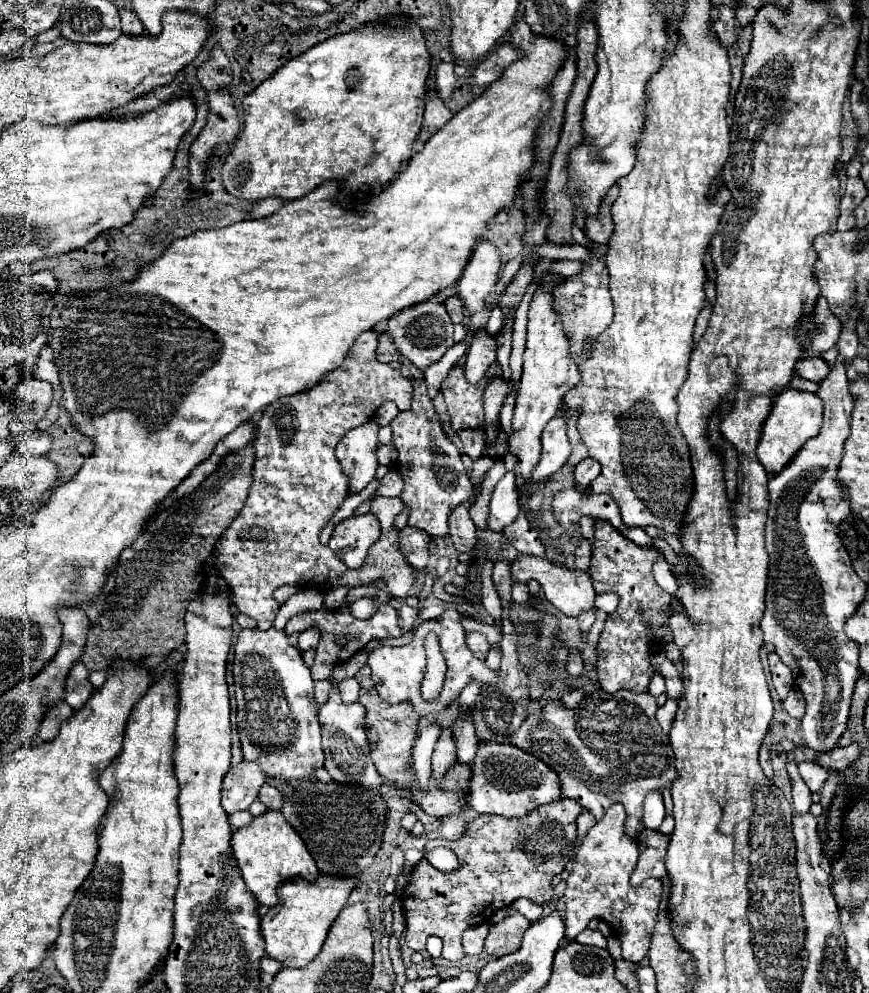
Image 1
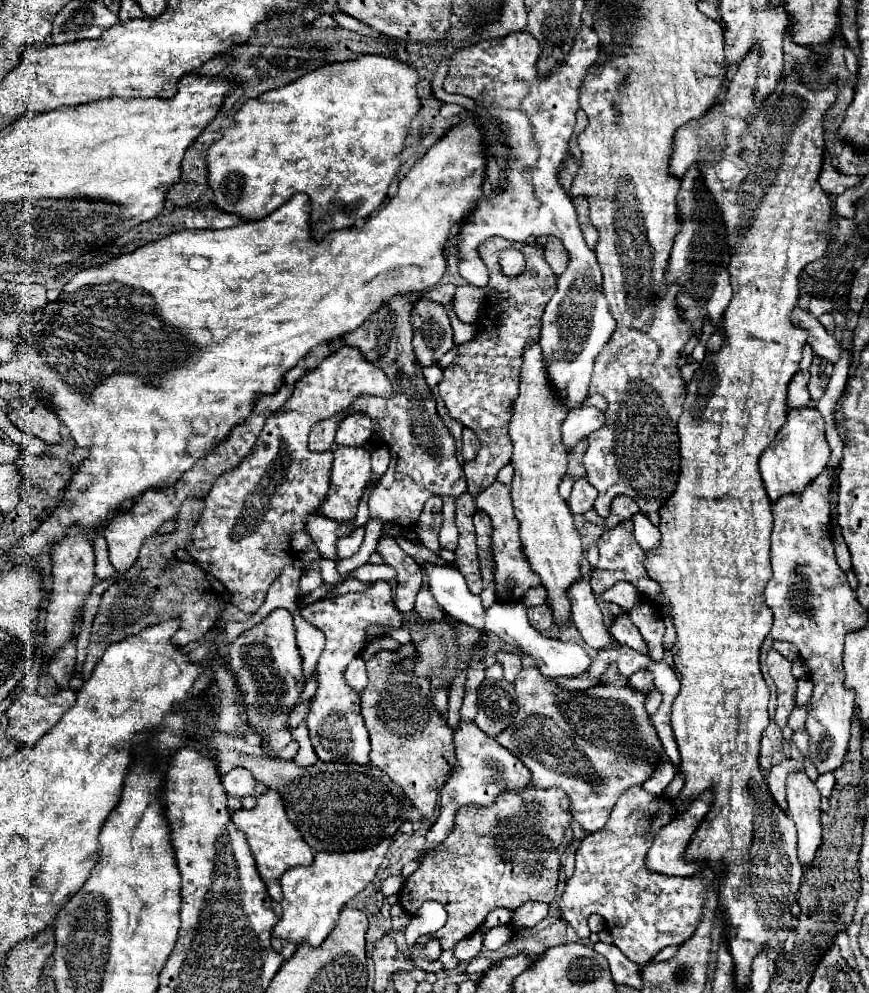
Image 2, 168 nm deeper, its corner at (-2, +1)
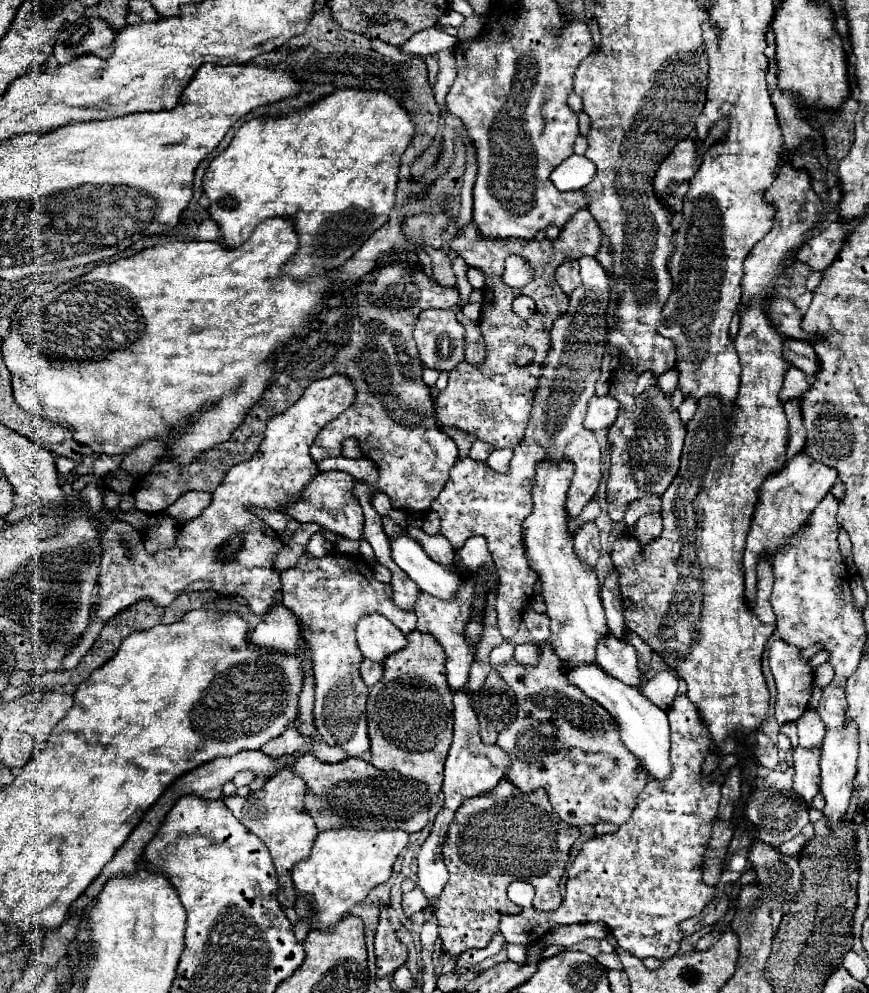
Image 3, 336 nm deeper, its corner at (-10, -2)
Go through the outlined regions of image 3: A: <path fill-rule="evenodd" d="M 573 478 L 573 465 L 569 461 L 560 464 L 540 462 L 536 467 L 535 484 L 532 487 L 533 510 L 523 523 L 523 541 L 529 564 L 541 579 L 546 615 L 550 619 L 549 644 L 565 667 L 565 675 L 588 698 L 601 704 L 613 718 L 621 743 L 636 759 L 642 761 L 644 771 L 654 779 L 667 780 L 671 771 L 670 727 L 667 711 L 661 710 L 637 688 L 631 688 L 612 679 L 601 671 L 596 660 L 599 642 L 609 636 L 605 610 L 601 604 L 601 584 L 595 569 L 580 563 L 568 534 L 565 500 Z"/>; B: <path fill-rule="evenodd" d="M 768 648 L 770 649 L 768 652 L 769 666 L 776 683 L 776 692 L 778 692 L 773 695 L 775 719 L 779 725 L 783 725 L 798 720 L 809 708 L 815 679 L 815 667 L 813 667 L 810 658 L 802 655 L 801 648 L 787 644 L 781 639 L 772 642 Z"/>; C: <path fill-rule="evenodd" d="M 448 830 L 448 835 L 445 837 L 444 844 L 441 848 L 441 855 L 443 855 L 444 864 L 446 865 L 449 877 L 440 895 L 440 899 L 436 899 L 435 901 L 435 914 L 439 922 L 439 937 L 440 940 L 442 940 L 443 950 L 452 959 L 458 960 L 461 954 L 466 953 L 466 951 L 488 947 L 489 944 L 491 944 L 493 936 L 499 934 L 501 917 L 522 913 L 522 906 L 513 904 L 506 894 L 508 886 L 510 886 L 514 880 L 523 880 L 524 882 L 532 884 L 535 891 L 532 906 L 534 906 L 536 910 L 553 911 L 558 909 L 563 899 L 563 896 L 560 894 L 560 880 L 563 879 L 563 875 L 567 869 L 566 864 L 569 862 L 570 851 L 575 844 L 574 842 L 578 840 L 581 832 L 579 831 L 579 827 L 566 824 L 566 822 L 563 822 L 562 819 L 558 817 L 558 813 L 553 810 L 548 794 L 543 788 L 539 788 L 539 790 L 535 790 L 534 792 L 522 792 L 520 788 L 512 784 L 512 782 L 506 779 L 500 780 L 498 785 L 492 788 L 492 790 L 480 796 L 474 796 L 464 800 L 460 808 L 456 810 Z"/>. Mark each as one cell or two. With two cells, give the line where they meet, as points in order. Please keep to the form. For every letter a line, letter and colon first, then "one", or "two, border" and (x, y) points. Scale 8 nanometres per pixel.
A: two, border (596, 663), (586, 663), (566, 670)
B: one
C: one

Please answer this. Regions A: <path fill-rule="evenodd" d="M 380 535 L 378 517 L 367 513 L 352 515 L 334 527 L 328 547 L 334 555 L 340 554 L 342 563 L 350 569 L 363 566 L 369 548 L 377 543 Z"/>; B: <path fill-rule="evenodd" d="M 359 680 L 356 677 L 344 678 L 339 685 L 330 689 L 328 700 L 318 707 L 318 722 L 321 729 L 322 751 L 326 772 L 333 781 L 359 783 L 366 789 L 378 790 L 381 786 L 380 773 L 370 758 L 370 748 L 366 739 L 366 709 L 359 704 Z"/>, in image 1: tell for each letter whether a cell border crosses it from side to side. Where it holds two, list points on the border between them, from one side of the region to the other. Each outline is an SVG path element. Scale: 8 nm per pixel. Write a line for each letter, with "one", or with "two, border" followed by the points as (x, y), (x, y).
A: one
B: two, border (336, 686), (340, 698), (345, 703), (358, 702)

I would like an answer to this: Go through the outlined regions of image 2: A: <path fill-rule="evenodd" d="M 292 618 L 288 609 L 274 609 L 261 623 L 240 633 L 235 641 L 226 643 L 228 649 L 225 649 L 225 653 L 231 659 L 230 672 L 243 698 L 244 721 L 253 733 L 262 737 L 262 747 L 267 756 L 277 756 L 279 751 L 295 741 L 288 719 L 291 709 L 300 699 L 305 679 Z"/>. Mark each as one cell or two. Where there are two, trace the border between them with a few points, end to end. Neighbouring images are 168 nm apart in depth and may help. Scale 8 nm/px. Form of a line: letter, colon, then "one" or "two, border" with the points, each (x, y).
A: one

